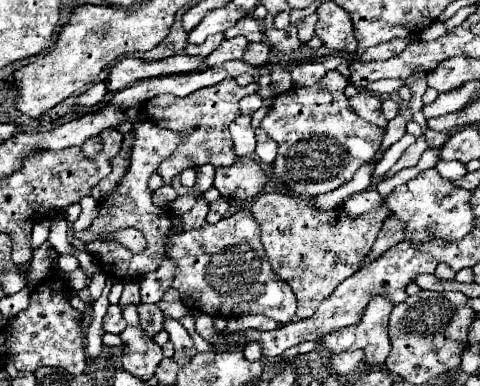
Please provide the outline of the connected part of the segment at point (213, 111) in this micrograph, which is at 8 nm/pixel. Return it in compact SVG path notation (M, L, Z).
M226 78L216 86L200 88L184 98L172 94L160 94L148 100L148 108L144 108L144 120L150 120L160 128L170 128L186 134L186 140L176 148L176 152L168 158L168 162L162 162L158 166L158 174L162 176L164 184L172 184L172 178L186 168L198 168L202 164L230 166L236 160L228 126L230 122L234 122L234 118L240 116L238 102L256 90L258 90L256 82L248 86L238 86L234 78Z

